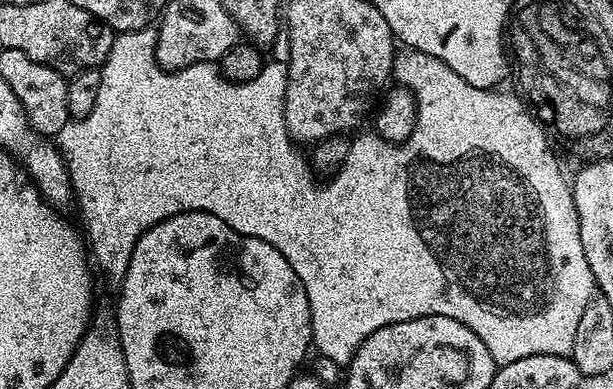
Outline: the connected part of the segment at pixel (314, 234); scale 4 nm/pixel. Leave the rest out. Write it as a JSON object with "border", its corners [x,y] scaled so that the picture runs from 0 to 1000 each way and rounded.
{"border":[[[246,72],[189,85],[184,123],[178,123],[178,144],[162,180],[165,229],[158,234],[158,267],[152,267],[152,288],[127,308],[111,308],[106,329],[86,347],[88,373],[96,378],[96,398],[103,406],[103,429],[113,447],[121,517],[129,517],[129,550],[135,558],[134,589],[139,594],[147,661],[158,694],[162,681],[163,699],[178,722],[188,725],[186,730],[199,728],[210,689],[210,658],[217,658],[217,638],[238,591],[263,576],[276,555],[302,545],[341,545],[354,555],[357,571],[365,571],[372,591],[383,594],[385,604],[432,617],[432,627],[445,627],[445,638],[452,638],[452,648],[458,648],[458,658],[471,668],[471,689],[485,699],[485,720],[491,720],[504,771],[507,877],[512,897],[522,913],[546,928],[556,946],[571,933],[586,882],[615,853],[615,843],[654,833],[654,823],[680,823],[680,812],[732,812],[739,823],[752,823],[759,843],[785,864],[785,884],[798,895],[811,936],[878,910],[930,913],[941,833],[948,833],[954,781],[972,763],[974,738],[961,689],[961,668],[954,668],[954,638],[948,638],[948,596],[941,535],[931,501],[931,468],[918,450],[918,437],[892,368],[891,339],[860,285],[861,265],[845,239],[812,242],[816,234],[808,226],[772,226],[772,216],[752,206],[752,195],[746,195],[746,185],[739,185],[739,175],[732,175],[732,165],[719,152],[685,129],[659,126],[644,141],[641,201],[653,224],[669,231],[677,252],[677,326],[669,350],[649,370],[633,365],[612,339],[592,344],[587,355],[574,352],[569,401],[563,401],[553,434],[545,440],[542,458],[546,460],[520,488],[511,460],[486,458],[481,450],[485,375],[468,339],[462,296],[468,172],[460,157],[437,157],[424,190],[413,195],[413,206],[398,211],[372,211],[370,198],[357,188],[356,167],[347,159],[315,165],[294,180],[268,180],[253,157],[253,90],[254,80]]]}

